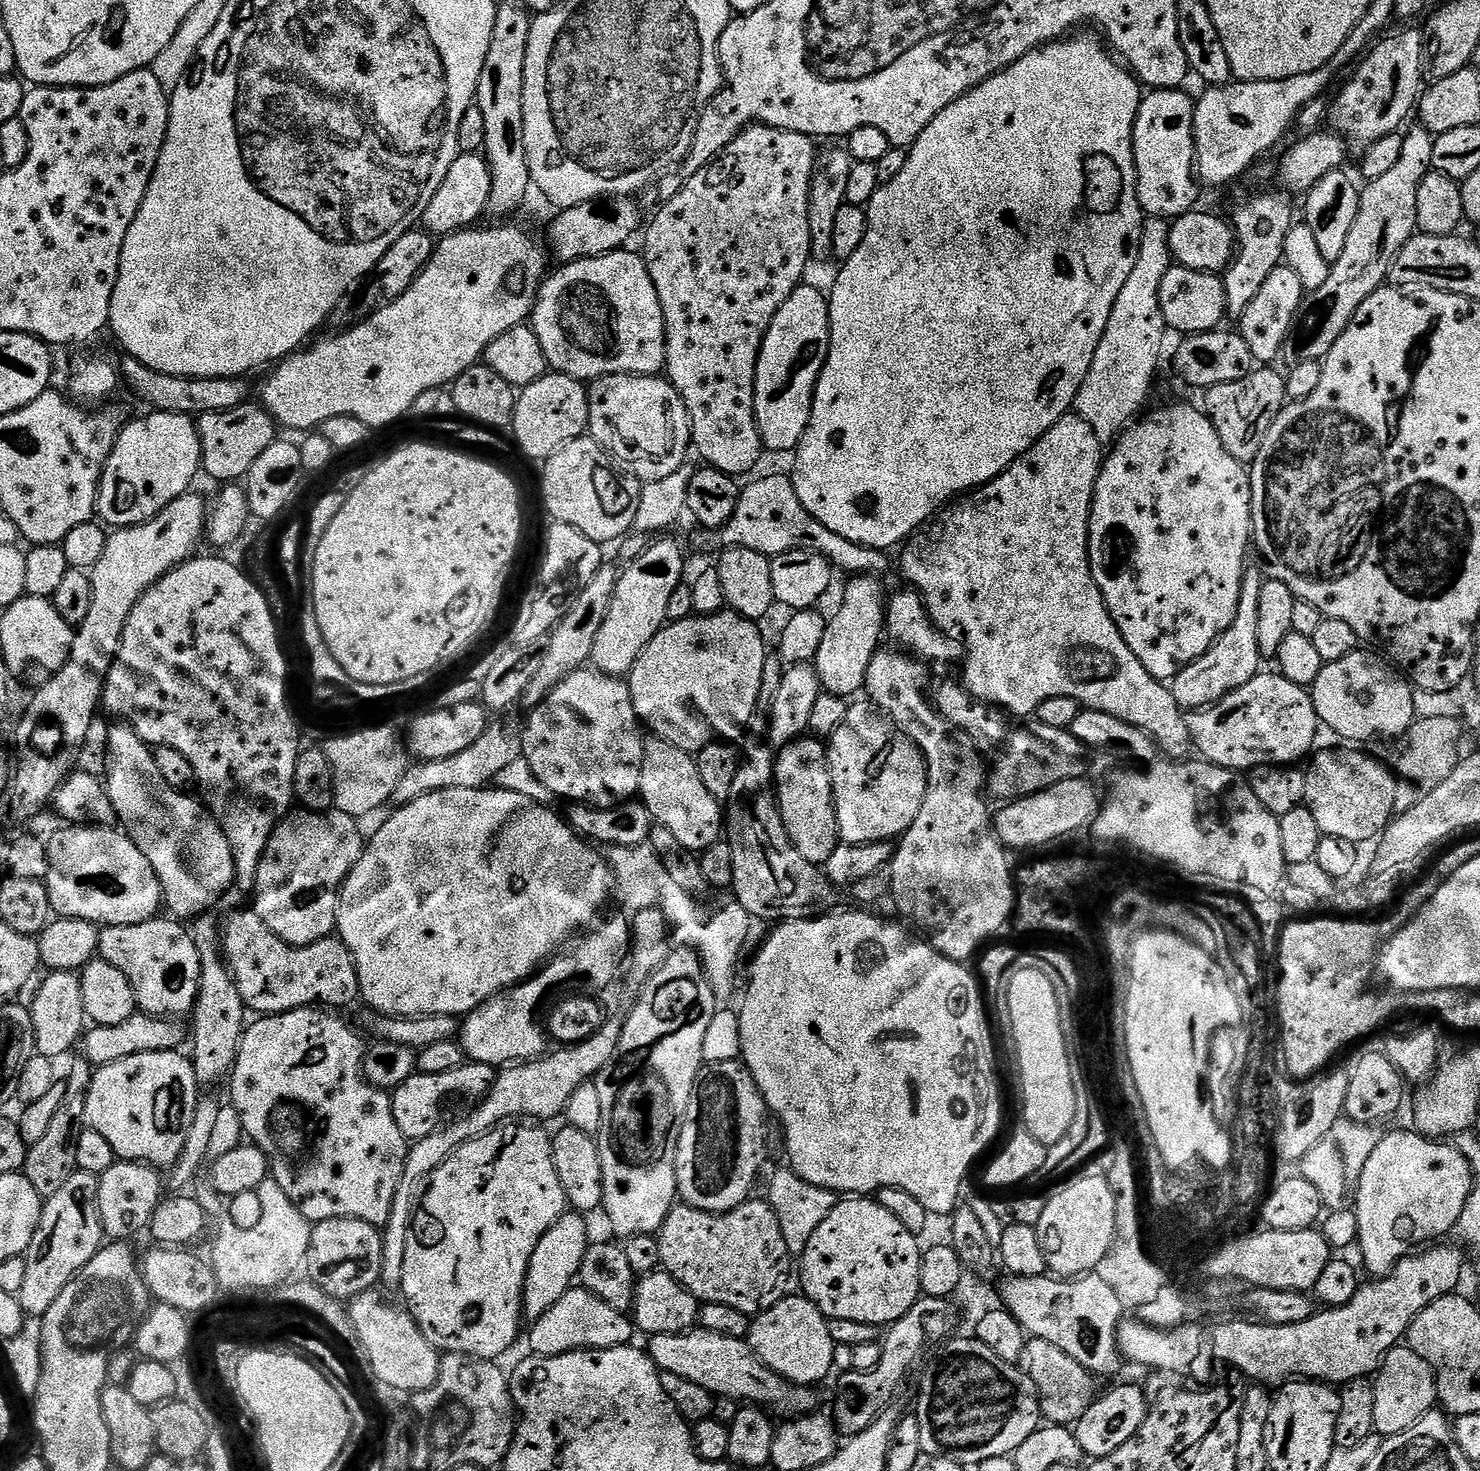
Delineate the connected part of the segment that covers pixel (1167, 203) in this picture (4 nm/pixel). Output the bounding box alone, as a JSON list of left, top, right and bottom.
[1132,88,1197,218]

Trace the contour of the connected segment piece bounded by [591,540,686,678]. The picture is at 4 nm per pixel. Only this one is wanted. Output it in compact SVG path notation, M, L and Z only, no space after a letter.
M656 540L649 543L639 556L627 561L628 569L621 571L616 578L614 598L610 602L610 610L606 610L606 618L598 629L598 638L594 638L594 650L591 663L595 671L605 672L608 676L627 677L631 672L634 662L638 662L638 654L646 650L650 638L658 634L668 620L668 607L670 606L670 594L680 585L686 576L686 555L680 549L676 540Z

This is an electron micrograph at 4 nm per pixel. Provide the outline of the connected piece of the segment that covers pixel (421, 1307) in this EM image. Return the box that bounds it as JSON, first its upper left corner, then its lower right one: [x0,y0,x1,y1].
[400,1122,569,1361]

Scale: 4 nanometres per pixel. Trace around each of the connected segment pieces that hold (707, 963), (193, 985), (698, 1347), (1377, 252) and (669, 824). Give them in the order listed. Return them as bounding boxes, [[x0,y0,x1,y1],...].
[[606,843,754,1002],[98,918,202,1018],[646,1327,817,1418],[1286,126,1434,361],[639,738,726,854]]

